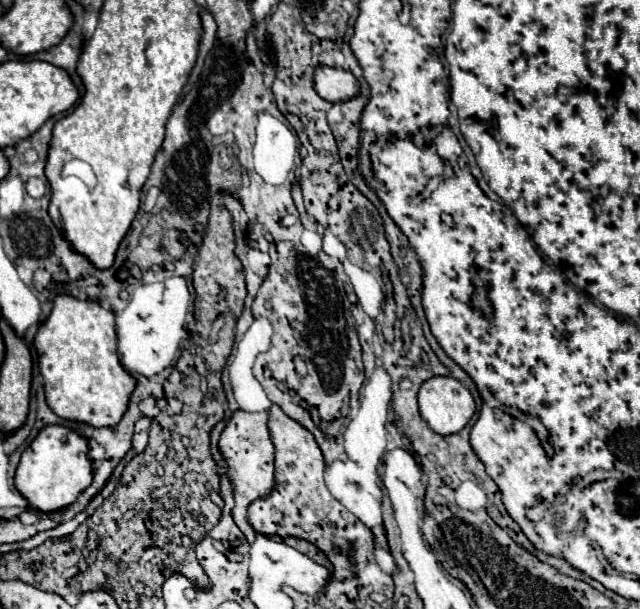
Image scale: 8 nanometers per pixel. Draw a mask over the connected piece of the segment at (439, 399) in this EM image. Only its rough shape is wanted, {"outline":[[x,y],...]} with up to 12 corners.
{"outline":[[454,377],[418,391],[422,419],[440,435],[458,433],[476,413]]}

